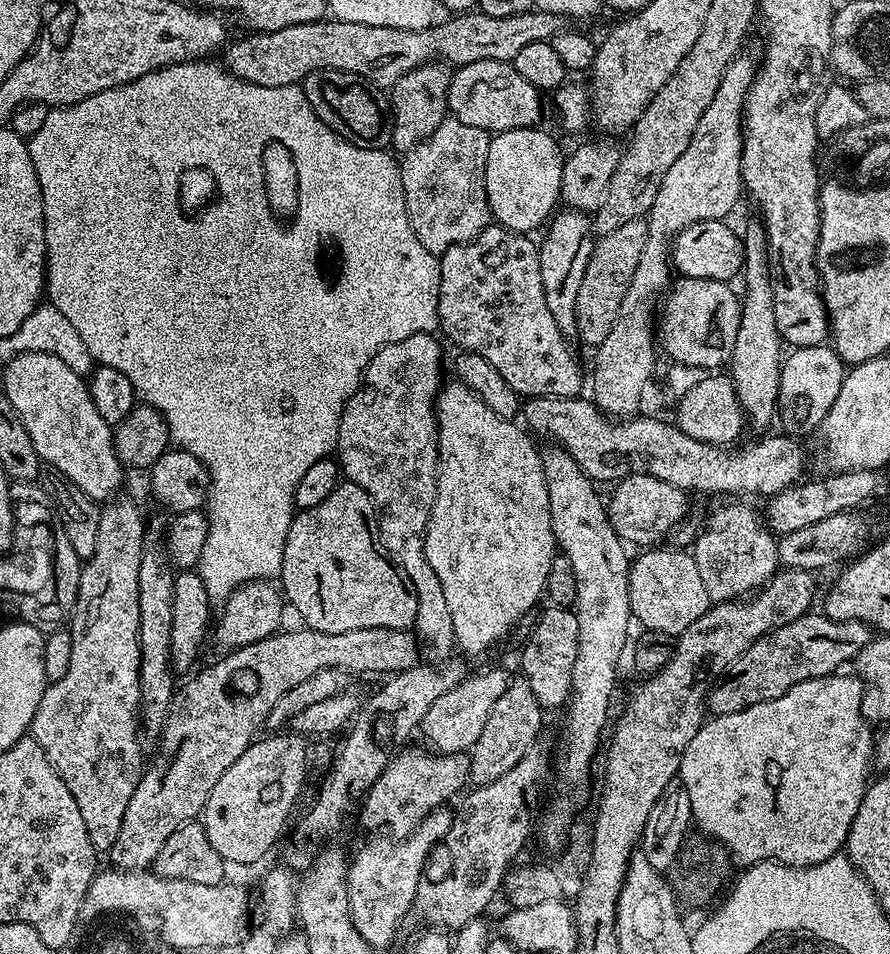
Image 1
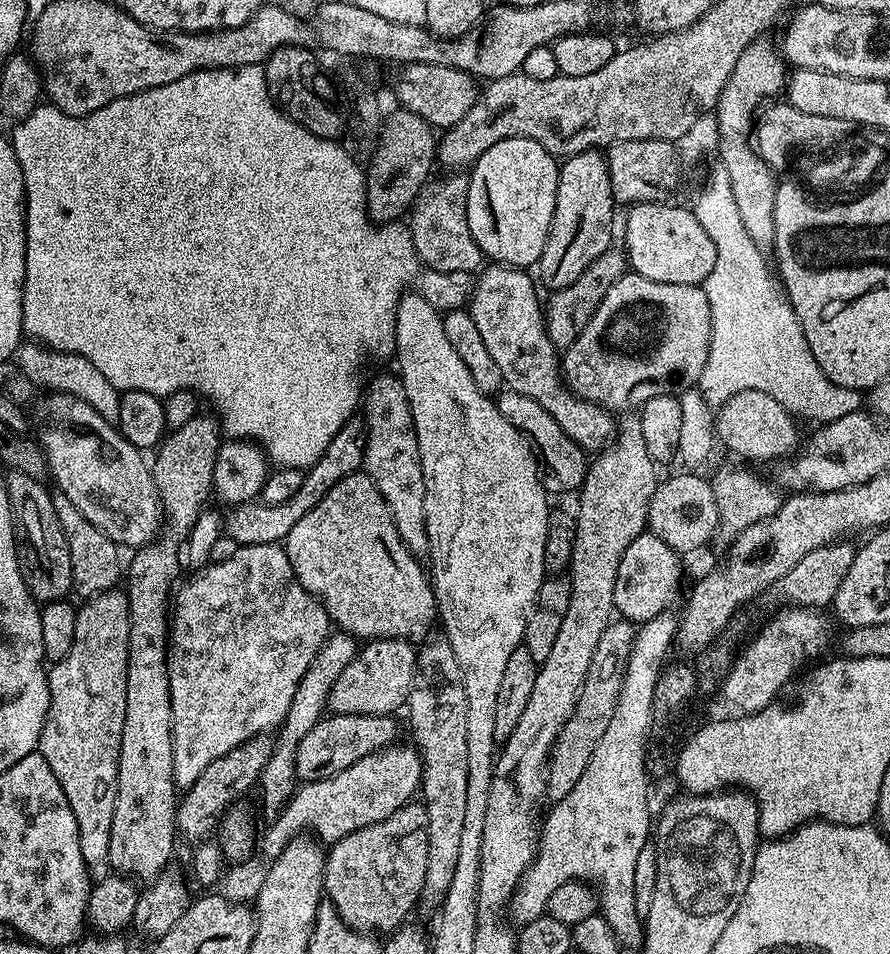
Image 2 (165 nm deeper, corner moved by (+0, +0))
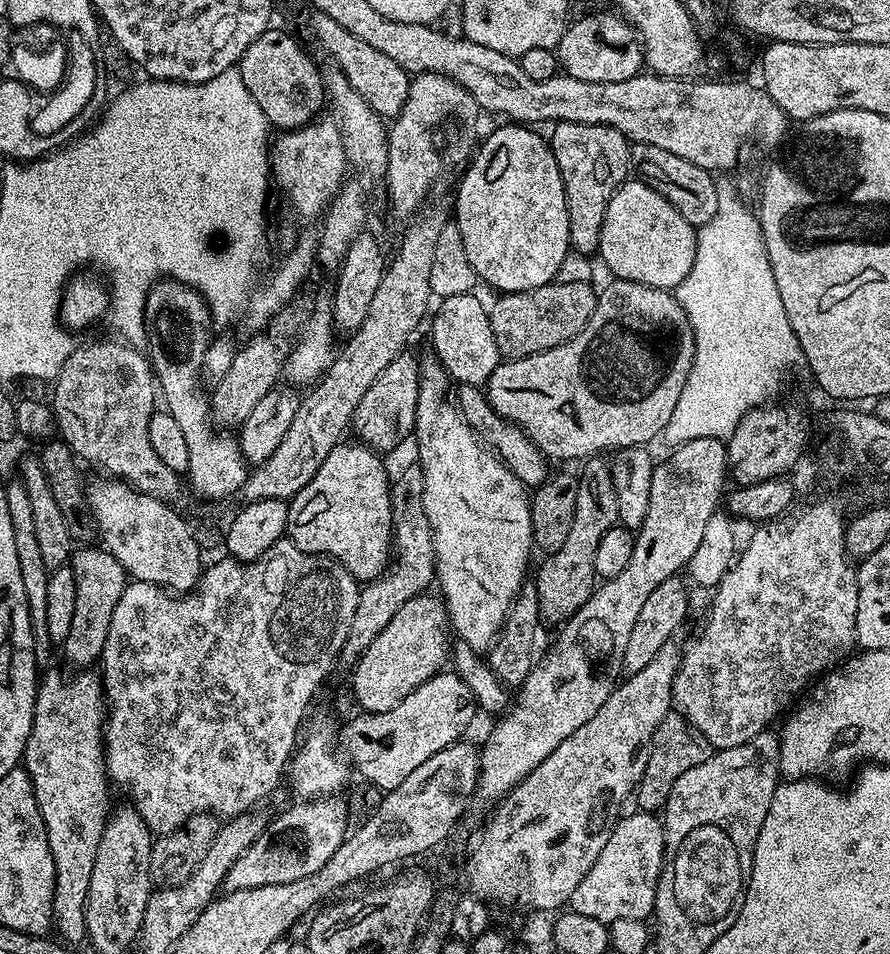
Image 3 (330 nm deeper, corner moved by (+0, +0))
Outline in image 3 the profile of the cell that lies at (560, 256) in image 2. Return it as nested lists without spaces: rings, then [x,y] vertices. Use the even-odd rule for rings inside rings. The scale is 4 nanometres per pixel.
[[[561,120],[550,135],[552,153],[558,162],[566,190],[566,210],[570,214],[570,248],[592,254],[600,247],[602,222],[610,198],[630,176],[632,150],[629,140],[605,124],[579,124]]]

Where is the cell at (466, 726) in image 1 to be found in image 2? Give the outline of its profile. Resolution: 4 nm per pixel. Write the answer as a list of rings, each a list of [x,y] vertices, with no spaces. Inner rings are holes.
[[[397,742],[380,752],[366,754],[366,758],[358,758],[354,766],[346,766],[346,770],[330,778],[301,783],[273,819],[277,820],[265,832],[263,829],[259,851],[264,851],[265,857],[275,858],[282,854],[288,843],[301,835],[302,830],[307,830],[317,841],[331,846],[346,838],[346,834],[354,834],[354,830],[362,830],[374,822],[390,818],[390,814],[403,808],[415,797],[412,796],[415,792],[417,795],[423,779],[424,763],[411,743]]]

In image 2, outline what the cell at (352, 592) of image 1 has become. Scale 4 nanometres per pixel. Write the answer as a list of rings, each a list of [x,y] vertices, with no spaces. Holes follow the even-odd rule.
[[[363,471],[342,478],[294,525],[286,551],[298,582],[323,602],[329,621],[339,631],[364,642],[417,642],[429,635],[432,623],[437,623],[436,595],[429,573],[402,542],[378,486]]]

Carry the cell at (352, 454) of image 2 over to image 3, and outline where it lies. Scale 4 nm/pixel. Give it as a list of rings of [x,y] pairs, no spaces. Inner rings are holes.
[[[406,350],[374,381],[374,386],[366,390],[362,402],[358,402],[358,410],[354,410],[351,431],[356,431],[355,439],[365,448],[377,454],[392,452],[404,439],[411,437],[416,431],[416,411],[418,410],[418,386],[420,385],[420,360],[411,356]]]

